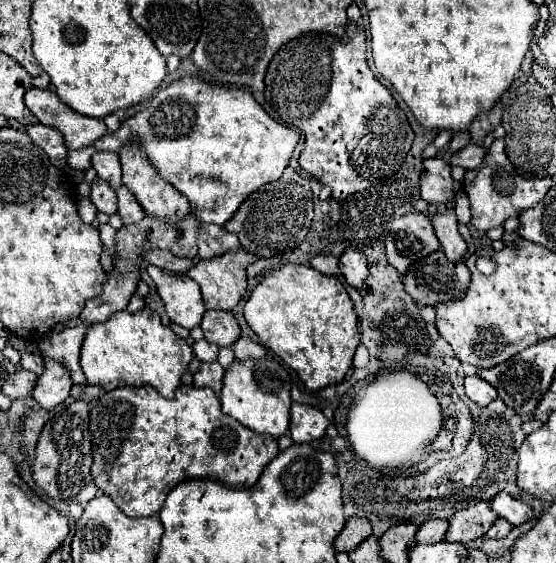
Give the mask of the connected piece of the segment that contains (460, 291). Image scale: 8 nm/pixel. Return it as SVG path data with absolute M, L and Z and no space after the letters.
M435 251L411 265L411 269L403 277L403 285L405 285L405 291L415 299L419 307L425 307L425 305L435 307L437 303L443 303L443 301L461 299L469 287L469 279L471 279L471 273L463 261L449 261L443 251Z

